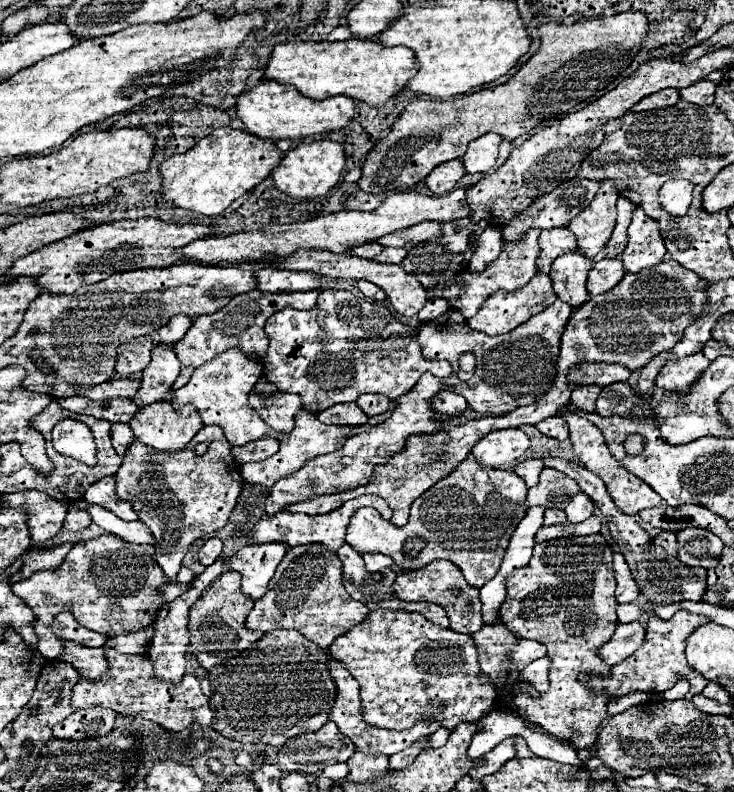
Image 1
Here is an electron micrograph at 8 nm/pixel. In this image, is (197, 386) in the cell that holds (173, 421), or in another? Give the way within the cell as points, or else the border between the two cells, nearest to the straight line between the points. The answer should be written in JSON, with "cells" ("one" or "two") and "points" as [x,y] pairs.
{"cells":"two","points":[[175,389],[172,397],[172,407],[176,411],[186,405],[195,407],[204,425]]}

